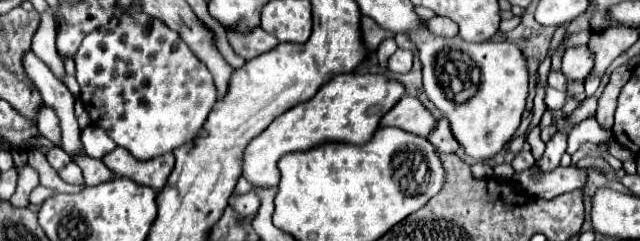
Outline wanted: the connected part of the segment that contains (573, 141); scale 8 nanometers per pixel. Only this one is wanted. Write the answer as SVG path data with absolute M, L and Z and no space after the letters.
M588 118L586 122L582 122L582 124L576 126L574 130L570 130L566 152L568 152L568 154L574 154L574 152L580 148L580 144L586 142L586 140L604 146L606 142L614 140L614 136L612 136L610 132L606 132L604 128L600 128L600 124L598 124L594 118Z

